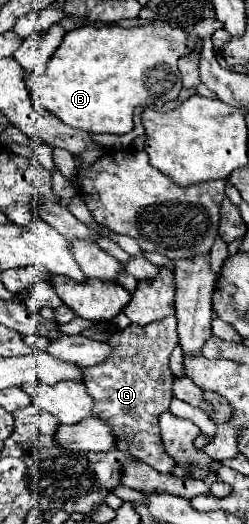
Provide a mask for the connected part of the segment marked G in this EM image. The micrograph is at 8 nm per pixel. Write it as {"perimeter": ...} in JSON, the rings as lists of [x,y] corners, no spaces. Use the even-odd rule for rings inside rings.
{"perimeter":[[[171,315],[145,327],[131,323],[127,329],[117,331],[109,343],[115,347],[113,359],[107,359],[97,367],[83,369],[85,387],[95,399],[93,415],[105,419],[117,431],[117,449],[133,453],[133,457],[151,465],[155,471],[169,473],[175,463],[163,449],[157,421],[159,415],[169,409],[173,399],[173,373],[169,369],[169,355],[179,343],[177,317]],[[141,351],[155,357],[141,357]]]}

